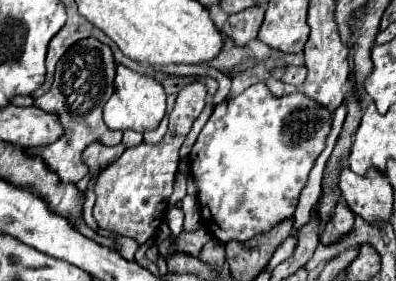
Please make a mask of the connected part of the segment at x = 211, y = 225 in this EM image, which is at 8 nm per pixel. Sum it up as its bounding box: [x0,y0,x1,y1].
[189,82,333,244]

